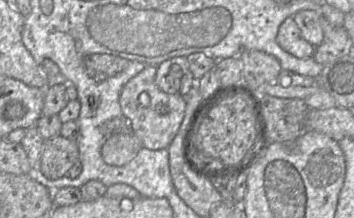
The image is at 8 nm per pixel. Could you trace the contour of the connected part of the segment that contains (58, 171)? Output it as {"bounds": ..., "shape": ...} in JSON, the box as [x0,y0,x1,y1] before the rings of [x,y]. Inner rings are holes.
{"bounds":[40,135,79,179],"shape":[[[58,135],[44,140],[40,171],[49,179],[59,179],[79,160],[76,141]]]}

